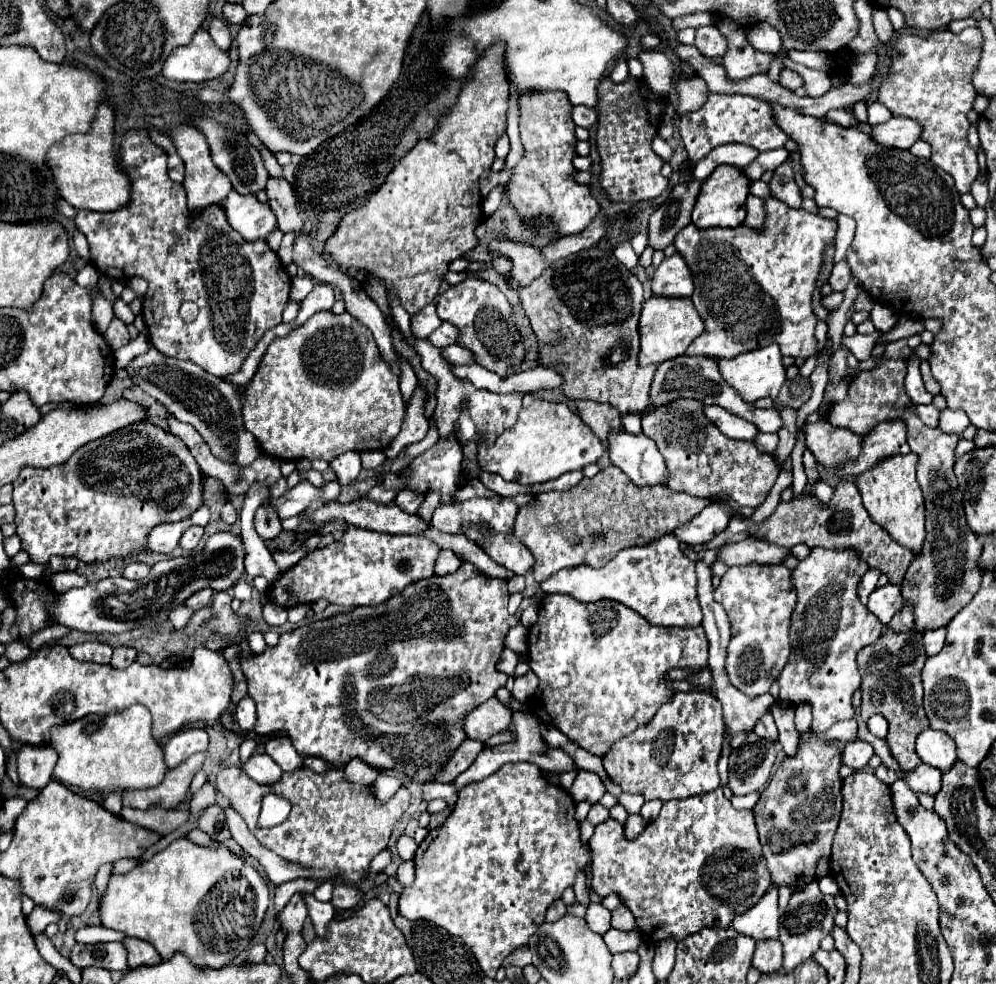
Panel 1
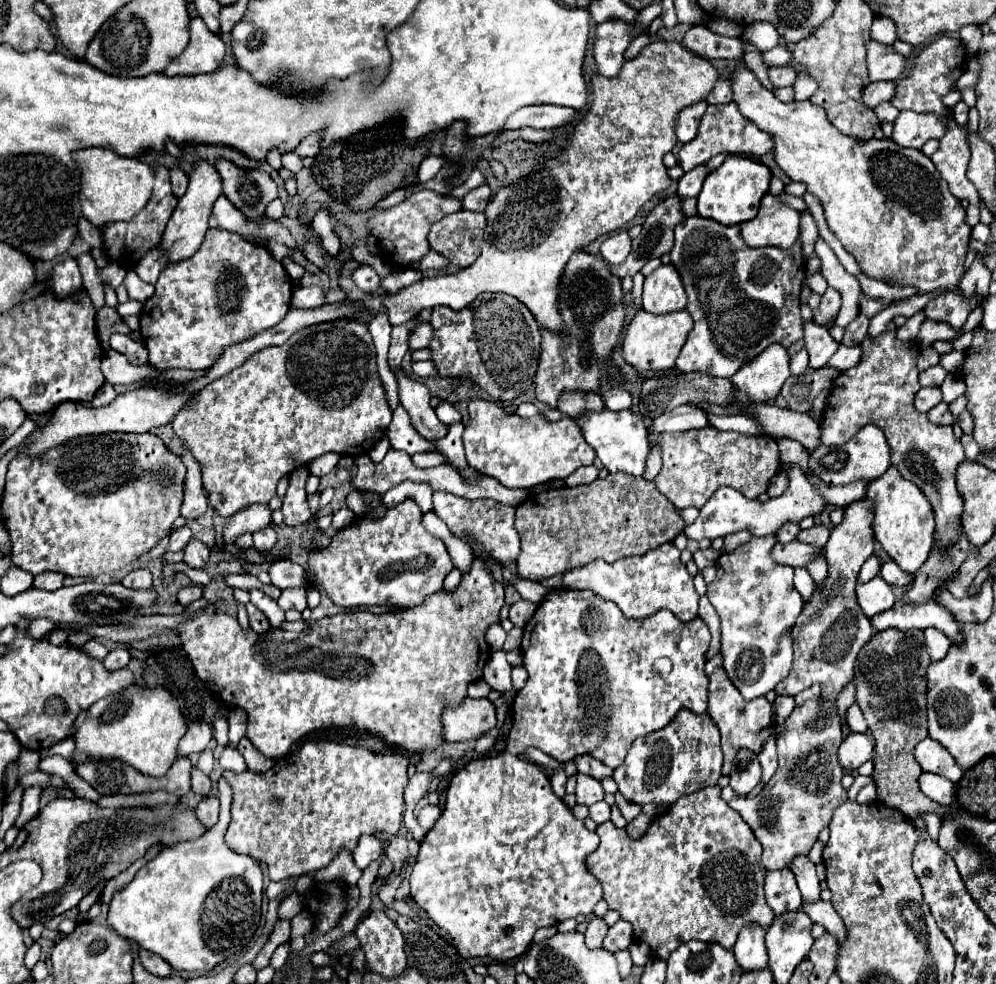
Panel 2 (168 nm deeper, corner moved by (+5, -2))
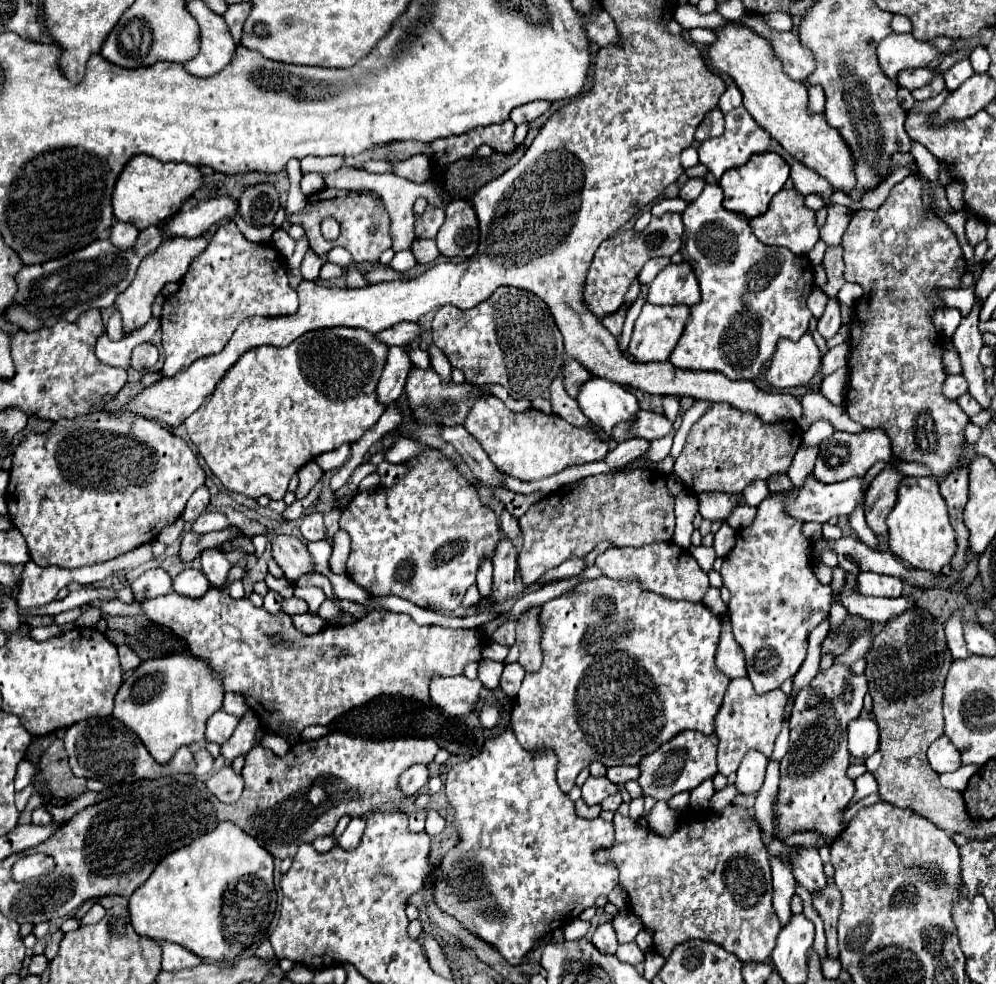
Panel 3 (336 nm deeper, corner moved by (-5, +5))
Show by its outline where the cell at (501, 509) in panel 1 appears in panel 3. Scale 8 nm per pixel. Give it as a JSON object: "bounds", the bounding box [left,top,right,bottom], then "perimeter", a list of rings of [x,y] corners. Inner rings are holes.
{"bounds":[500,510,520,540],"perimeter":[[[504,510],[502,516],[500,516],[500,528],[502,528],[502,532],[504,532],[510,540],[514,540],[514,538],[520,534],[518,520],[516,520],[508,510]]]}

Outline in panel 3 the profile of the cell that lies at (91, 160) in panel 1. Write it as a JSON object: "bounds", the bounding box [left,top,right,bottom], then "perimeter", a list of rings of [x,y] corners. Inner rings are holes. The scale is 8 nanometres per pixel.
{"bounds":[114,154,204,230],"perimeter":[[[146,154],[134,156],[122,170],[114,186],[114,216],[118,220],[134,224],[138,230],[154,226],[180,210],[180,206],[194,196],[198,188],[204,186],[204,176],[198,166],[184,162],[160,162]]]}

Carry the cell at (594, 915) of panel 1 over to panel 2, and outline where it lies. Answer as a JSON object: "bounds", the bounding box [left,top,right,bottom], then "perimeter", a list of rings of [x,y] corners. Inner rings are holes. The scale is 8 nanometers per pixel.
{"bounds":[584,917,608,949],"perimeter":[[[594,917],[592,921],[588,921],[588,929],[584,933],[586,935],[586,945],[590,949],[602,947],[602,939],[604,939],[606,931],[608,931],[608,925],[606,925],[606,921],[602,917]]]}

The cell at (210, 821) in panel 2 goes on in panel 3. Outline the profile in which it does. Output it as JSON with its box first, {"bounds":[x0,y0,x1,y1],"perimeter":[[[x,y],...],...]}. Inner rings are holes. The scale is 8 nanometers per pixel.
{"bounds":[208,766,244,802],"perimeter":[[[232,766],[222,768],[214,776],[208,778],[208,790],[222,802],[236,802],[244,790],[244,780]]]}

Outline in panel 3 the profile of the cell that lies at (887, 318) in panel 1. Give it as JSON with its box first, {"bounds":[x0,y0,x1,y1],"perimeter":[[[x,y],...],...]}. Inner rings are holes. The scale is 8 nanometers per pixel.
{"bounds":[934,308,962,340],"perimeter":[[[944,308],[942,312],[938,310],[934,316],[936,316],[936,318],[934,318],[936,330],[938,330],[946,340],[950,340],[950,338],[952,338],[952,334],[956,332],[956,328],[958,328],[960,320],[962,320],[960,310],[958,310],[958,308]]]}

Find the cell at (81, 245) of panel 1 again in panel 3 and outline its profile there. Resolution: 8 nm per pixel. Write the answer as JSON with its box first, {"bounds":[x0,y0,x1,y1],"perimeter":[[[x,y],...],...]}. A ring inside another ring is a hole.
{"bounds":[116,218,229,336],"perimeter":[[[223,218],[218,221],[218,224],[210,226],[208,232],[204,232],[202,236],[198,238],[172,238],[168,242],[164,242],[154,254],[150,254],[148,258],[142,260],[140,268],[138,268],[138,274],[134,278],[134,282],[128,286],[126,292],[122,292],[116,300],[116,310],[122,314],[122,328],[124,328],[124,334],[128,336],[130,332],[146,326],[146,322],[152,318],[152,304],[156,300],[156,296],[162,292],[162,288],[168,284],[168,282],[180,282],[182,276],[186,274],[192,258],[196,258],[210,242],[212,234],[218,230],[220,224],[226,224],[229,222],[228,218]]]}

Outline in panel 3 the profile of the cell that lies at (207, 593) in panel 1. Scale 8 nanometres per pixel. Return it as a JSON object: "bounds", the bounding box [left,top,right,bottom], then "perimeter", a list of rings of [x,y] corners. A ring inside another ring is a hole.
{"bounds":[172,568,210,598],"perimeter":[[[186,568],[184,572],[180,572],[174,582],[172,582],[174,590],[182,596],[190,596],[190,598],[200,598],[206,594],[206,590],[210,588],[208,578],[202,574],[202,570],[196,568]]]}

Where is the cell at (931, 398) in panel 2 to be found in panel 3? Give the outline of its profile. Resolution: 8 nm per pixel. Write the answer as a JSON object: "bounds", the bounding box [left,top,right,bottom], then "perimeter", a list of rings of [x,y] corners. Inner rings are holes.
{"bounds":[944,374,968,398],"perimeter":[[[958,374],[958,376],[948,376],[948,378],[946,378],[944,394],[946,394],[948,398],[958,398],[958,396],[962,396],[964,392],[968,392],[968,382],[966,382],[966,378],[962,378],[962,374]]]}

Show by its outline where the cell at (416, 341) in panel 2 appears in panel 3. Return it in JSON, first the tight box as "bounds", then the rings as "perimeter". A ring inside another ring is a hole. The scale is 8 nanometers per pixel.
{"bounds":[374,322,420,348],"perimeter":[[[402,322],[398,326],[392,326],[392,328],[386,328],[386,330],[378,332],[378,334],[374,334],[374,338],[382,340],[382,344],[386,344],[390,348],[390,346],[404,346],[404,344],[412,342],[418,334],[420,334],[418,324]]]}

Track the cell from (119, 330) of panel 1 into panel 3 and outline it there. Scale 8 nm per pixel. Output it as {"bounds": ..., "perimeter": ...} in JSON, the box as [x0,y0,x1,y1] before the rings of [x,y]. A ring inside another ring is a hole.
{"bounds":[132,342,158,370],"perimeter":[[[150,342],[138,344],[132,350],[132,368],[146,370],[146,368],[152,368],[156,362],[158,362],[158,348]]]}

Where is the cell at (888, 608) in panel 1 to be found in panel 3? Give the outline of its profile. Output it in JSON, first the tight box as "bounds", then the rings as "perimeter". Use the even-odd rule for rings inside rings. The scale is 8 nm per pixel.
{"bounds":[858,572,902,598],"perimeter":[[[862,572],[862,574],[858,574],[858,592],[862,596],[898,598],[902,594],[902,580],[900,578],[890,578],[888,574]]]}

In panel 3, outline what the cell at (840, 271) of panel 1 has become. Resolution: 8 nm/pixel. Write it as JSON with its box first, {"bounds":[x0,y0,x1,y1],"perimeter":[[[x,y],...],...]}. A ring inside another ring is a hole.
{"bounds":[818,298,842,340],"perimeter":[[[830,298],[822,318],[818,320],[818,332],[828,340],[840,330],[840,324],[842,324],[840,322],[840,304],[836,298]]]}

